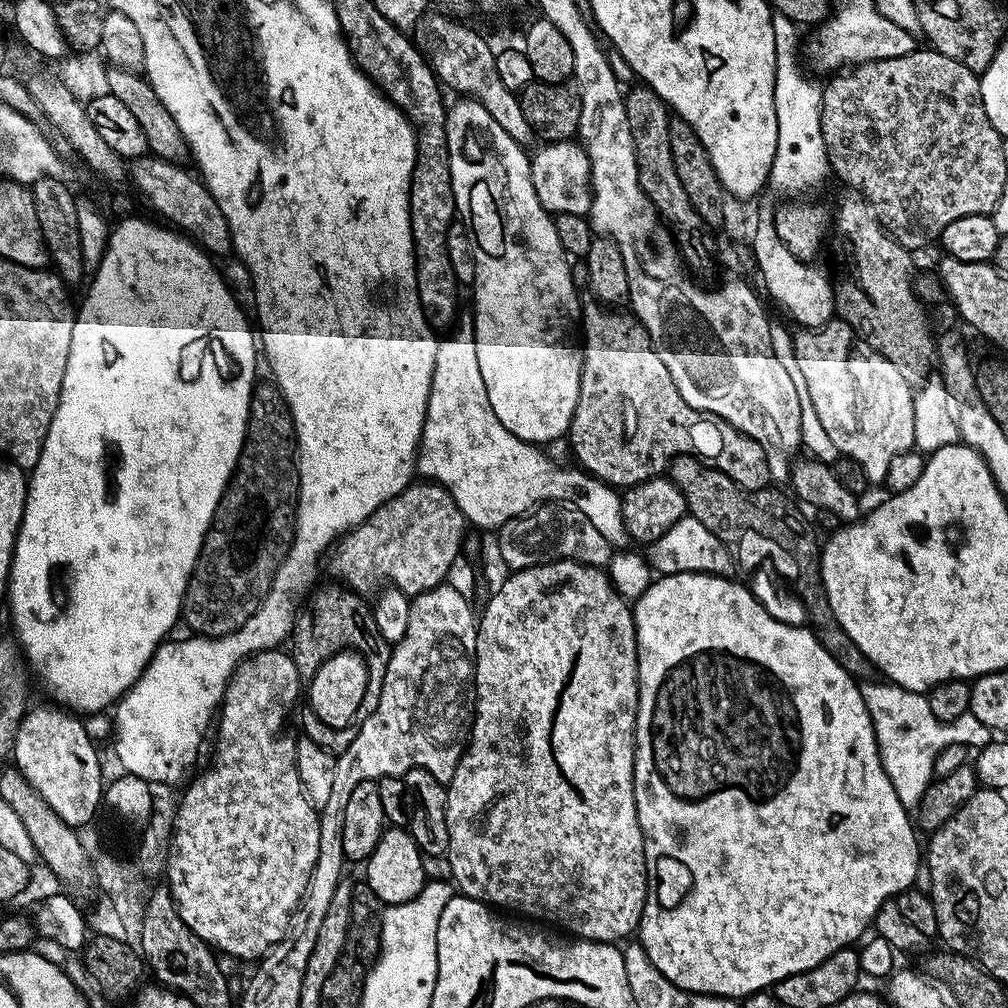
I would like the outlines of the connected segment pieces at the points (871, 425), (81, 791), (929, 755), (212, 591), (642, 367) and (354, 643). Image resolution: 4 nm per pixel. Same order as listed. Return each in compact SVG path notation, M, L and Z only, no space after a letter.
M840 318L833 319L824 327L815 330L800 330L795 333L798 370L806 378L806 390L810 390L810 402L814 402L822 426L834 442L841 457L849 456L864 471L864 476L872 484L883 485L890 461L897 454L913 451L914 448L914 395L913 385L898 374L894 362L890 362L880 352L875 352L858 335L855 327L843 324Z
M32 706L25 712L24 720L18 726L11 759L26 782L30 782L30 786L34 786L34 790L42 796L46 806L50 806L62 822L76 829L97 819L96 811L102 808L106 779L100 769L97 745L86 734L84 720L63 707L51 707Z
M872 682L860 684L860 693L874 726L882 766L894 786L894 794L898 794L898 802L902 802L906 809L915 810L922 802L922 794L926 794L928 785L934 779L935 760L939 758L940 752L955 744L969 744L979 750L993 743L992 729L986 726L986 722L978 722L978 718L974 718L970 711L947 724L934 718L925 693L911 692L891 682L868 683Z
M261 383L252 394L252 409L248 412L248 432L244 445L232 472L232 478L224 489L224 497L216 507L212 524L204 536L204 545L188 585L184 591L183 623L192 627L197 636L228 636L244 625L260 609L260 604L292 549L296 533L296 506L300 498L300 469L298 449L292 430L292 416L288 413L280 389L271 383Z
M599 302L591 303L585 303L582 308L584 369L580 379L578 406L566 433L566 440L572 443L572 452L576 455L575 463L603 484L611 484L617 490L627 490L652 476L661 475L677 456L691 456L695 453L705 464L726 474L747 492L759 492L761 488L769 487L772 475L762 446L722 418L689 406L686 398L678 394L678 386L674 386L670 370L666 370L662 358L658 358L648 331L631 311L613 310Z
M336 586L340 588L320 588L312 596L312 601L308 604L308 616L304 616L295 621L294 631L290 637L290 655L296 664L296 669L301 681L311 681L312 675L321 668L336 652L351 650L360 653L368 662L368 696L379 698L382 694L382 682L386 678L386 666L388 659L392 656L392 648L378 634L376 623L372 617L372 609L369 601L361 593L352 591L347 586Z

